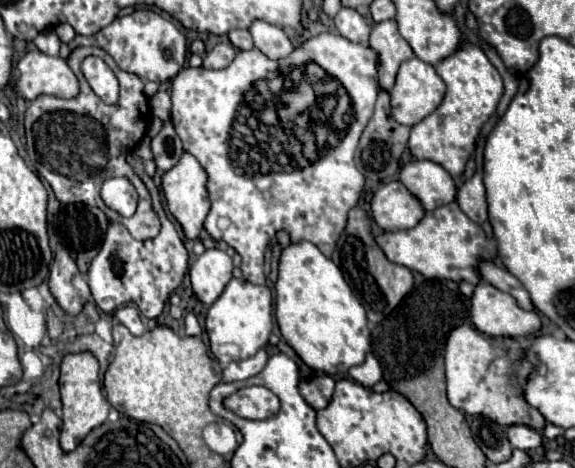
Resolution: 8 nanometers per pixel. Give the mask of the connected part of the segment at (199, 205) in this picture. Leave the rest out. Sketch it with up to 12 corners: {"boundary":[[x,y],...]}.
{"boundary":[[194,156],[162,176],[168,212],[198,238],[210,200]]}

